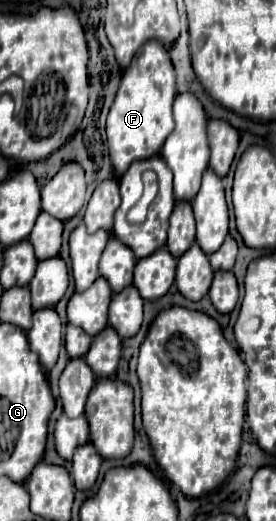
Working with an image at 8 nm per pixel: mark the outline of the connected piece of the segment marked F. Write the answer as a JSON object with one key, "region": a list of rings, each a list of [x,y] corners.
{"region":[[[150,39],[150,43],[144,43],[142,51],[138,51],[134,63],[126,67],[106,121],[108,153],[116,177],[120,177],[130,167],[132,161],[148,159],[160,153],[166,137],[174,129],[172,119],[174,97],[176,97],[174,65],[170,61],[168,49],[162,47],[162,43],[158,43],[156,39]]]}

